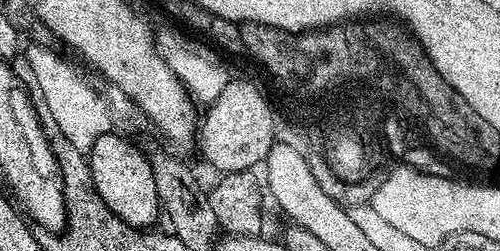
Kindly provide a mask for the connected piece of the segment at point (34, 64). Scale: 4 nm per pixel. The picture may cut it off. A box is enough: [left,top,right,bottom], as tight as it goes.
[26,43,145,152]

